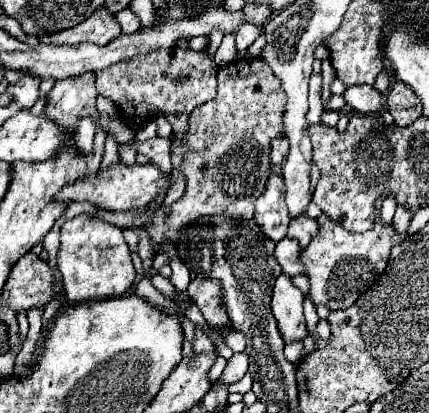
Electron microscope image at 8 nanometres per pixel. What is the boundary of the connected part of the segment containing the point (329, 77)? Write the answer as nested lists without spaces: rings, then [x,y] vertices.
[[[322,60],[322,78],[324,78],[324,92],[322,92],[322,100],[328,102],[330,98],[330,82],[336,78],[334,66],[330,60]]]

